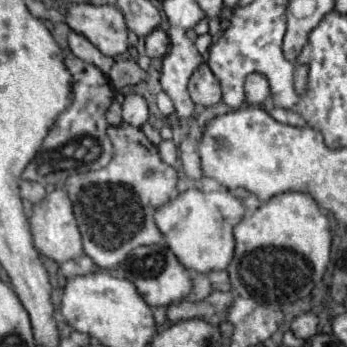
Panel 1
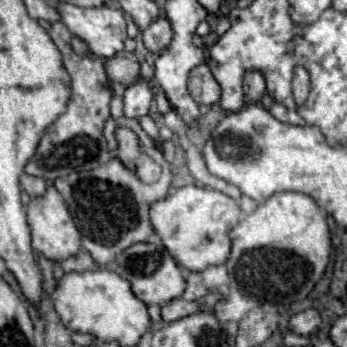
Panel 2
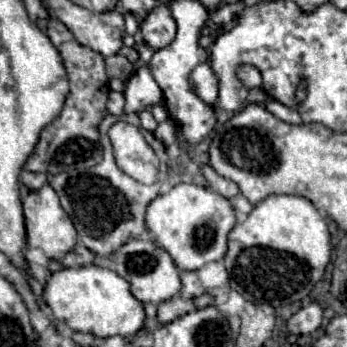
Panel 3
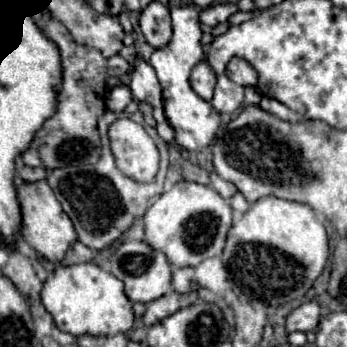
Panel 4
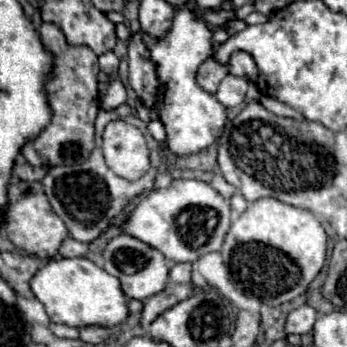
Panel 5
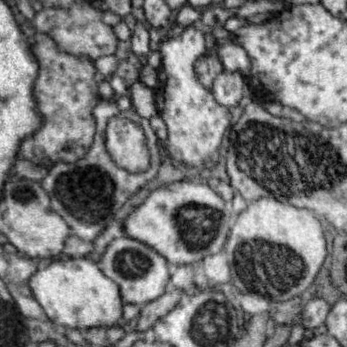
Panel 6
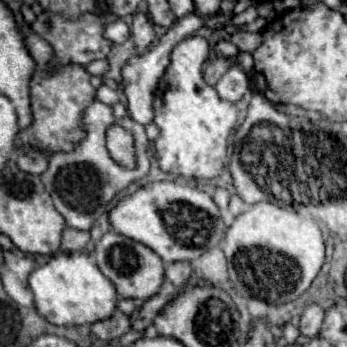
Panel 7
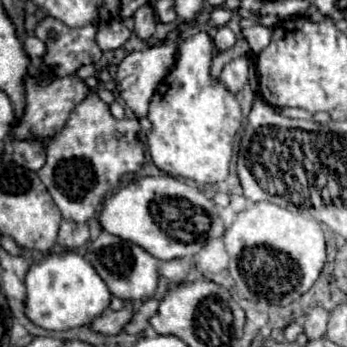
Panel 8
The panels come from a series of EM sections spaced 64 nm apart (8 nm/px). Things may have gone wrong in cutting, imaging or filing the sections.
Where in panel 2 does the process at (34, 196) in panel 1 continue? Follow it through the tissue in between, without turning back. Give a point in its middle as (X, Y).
(35, 186)

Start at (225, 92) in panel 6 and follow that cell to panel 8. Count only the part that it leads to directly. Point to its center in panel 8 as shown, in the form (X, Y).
(234, 75)

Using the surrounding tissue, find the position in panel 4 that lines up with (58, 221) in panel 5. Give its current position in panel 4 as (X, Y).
(65, 220)

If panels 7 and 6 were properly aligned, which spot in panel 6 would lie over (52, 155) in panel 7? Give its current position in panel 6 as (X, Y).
(51, 158)

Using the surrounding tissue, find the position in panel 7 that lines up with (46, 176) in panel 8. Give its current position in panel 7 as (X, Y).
(47, 178)

